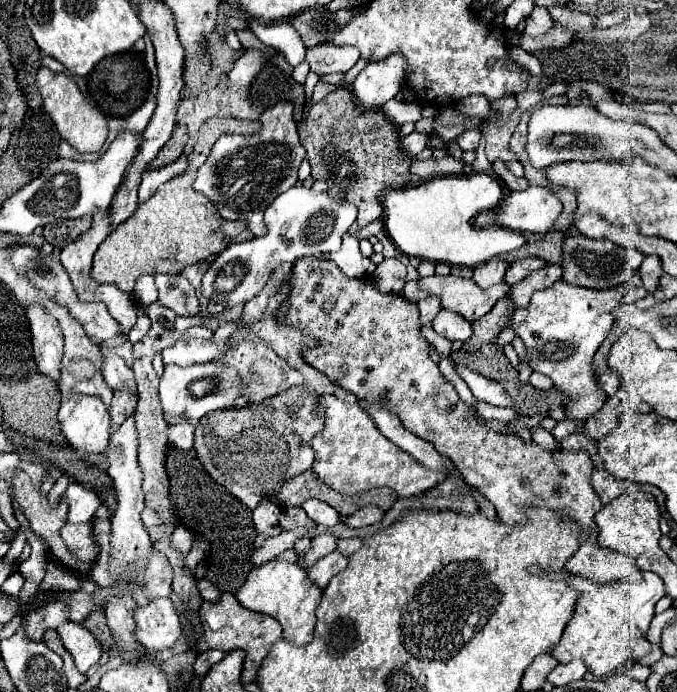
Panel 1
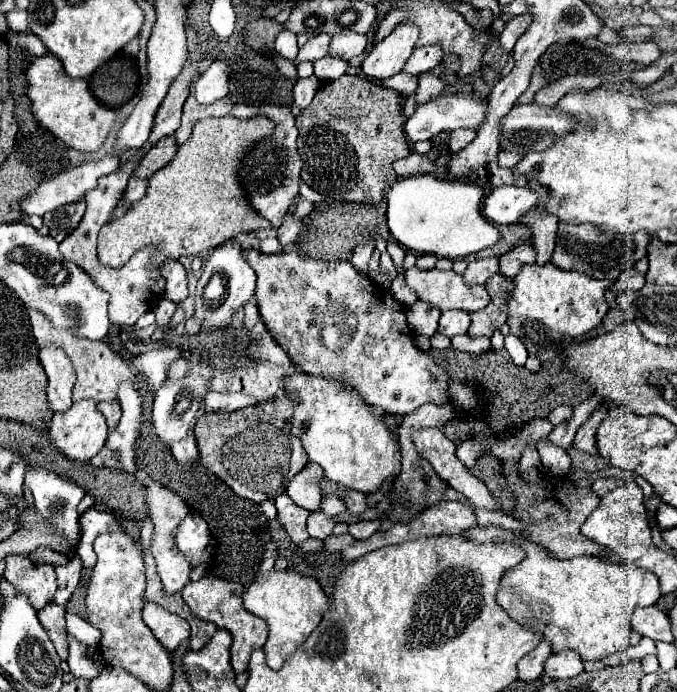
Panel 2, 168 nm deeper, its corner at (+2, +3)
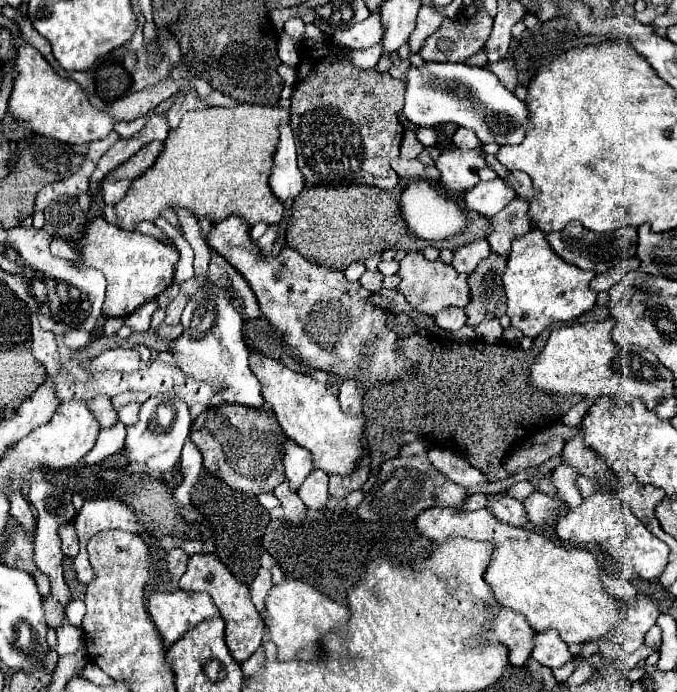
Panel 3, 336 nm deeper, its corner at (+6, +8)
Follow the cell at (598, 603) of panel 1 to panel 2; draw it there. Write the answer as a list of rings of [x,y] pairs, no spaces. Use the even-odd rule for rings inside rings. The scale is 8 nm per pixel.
[[[475,526],[465,532],[467,538],[477,540],[479,543],[499,542],[499,540],[511,540],[515,544],[521,544],[525,550],[525,560],[519,562],[515,568],[507,570],[501,580],[501,590],[497,592],[497,602],[513,616],[513,620],[527,624],[527,620],[539,620],[541,632],[545,638],[553,644],[553,652],[563,650],[575,650],[583,660],[603,660],[613,652],[625,650],[629,646],[629,634],[631,634],[631,616],[637,608],[639,598],[639,586],[637,586],[637,568],[627,564],[611,564],[595,556],[577,556],[571,560],[557,560],[551,558],[545,548],[539,544],[523,538],[519,532],[507,532],[503,528],[481,528]]]

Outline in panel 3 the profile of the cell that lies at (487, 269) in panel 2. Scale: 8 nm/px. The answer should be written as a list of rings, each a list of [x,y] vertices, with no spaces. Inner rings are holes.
[[[475,239],[473,243],[465,245],[465,247],[459,247],[455,251],[455,257],[453,257],[453,267],[459,271],[459,273],[473,273],[473,269],[477,267],[479,261],[483,261],[487,255],[489,255],[491,247],[487,243],[487,239]]]

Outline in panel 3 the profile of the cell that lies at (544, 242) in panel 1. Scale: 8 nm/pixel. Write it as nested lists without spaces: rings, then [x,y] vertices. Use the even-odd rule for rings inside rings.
[[[401,179],[395,189],[379,189],[371,185],[341,185],[341,187],[305,187],[291,207],[291,217],[287,223],[287,245],[299,251],[305,259],[331,267],[345,269],[351,263],[367,261],[369,257],[383,253],[387,249],[403,249],[403,251],[423,251],[425,247],[451,249],[455,251],[461,245],[471,243],[473,239],[487,237],[489,219],[477,215],[473,211],[465,211],[469,223],[461,235],[453,239],[443,239],[437,243],[425,243],[425,239],[417,239],[417,235],[409,235],[405,221],[401,219],[401,191],[405,191],[409,181]]]

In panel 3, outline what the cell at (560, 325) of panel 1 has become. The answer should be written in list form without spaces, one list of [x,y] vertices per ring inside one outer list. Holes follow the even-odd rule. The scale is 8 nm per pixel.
[[[533,227],[527,235],[517,237],[503,273],[507,315],[511,317],[511,325],[531,339],[535,339],[551,323],[571,321],[587,313],[595,305],[597,297],[597,293],[589,289],[589,281],[595,277],[595,273],[565,263],[555,255],[545,237],[547,235],[537,227]]]

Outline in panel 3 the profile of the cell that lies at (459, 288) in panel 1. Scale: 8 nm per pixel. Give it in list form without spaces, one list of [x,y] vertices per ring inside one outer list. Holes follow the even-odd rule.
[[[407,253],[399,263],[397,277],[401,279],[399,291],[411,303],[411,307],[427,315],[435,315],[437,311],[447,309],[447,307],[465,307],[471,299],[467,275],[457,273],[453,265],[447,265],[441,259],[429,261],[423,257],[423,253]]]

